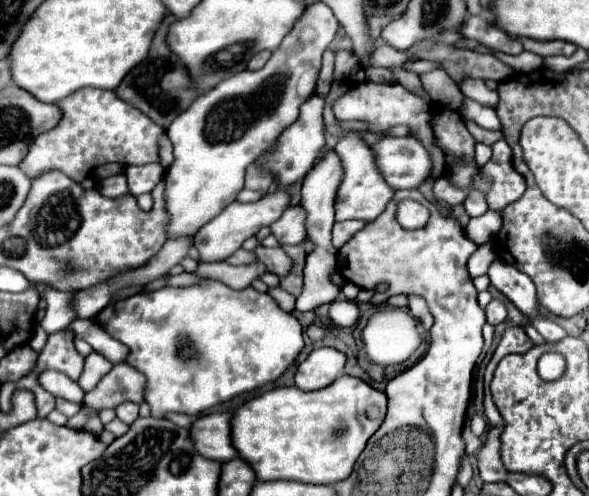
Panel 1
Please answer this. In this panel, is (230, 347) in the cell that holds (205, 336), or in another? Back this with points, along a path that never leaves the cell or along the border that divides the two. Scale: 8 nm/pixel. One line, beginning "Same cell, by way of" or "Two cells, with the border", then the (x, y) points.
Same cell, by way of (217, 343)

